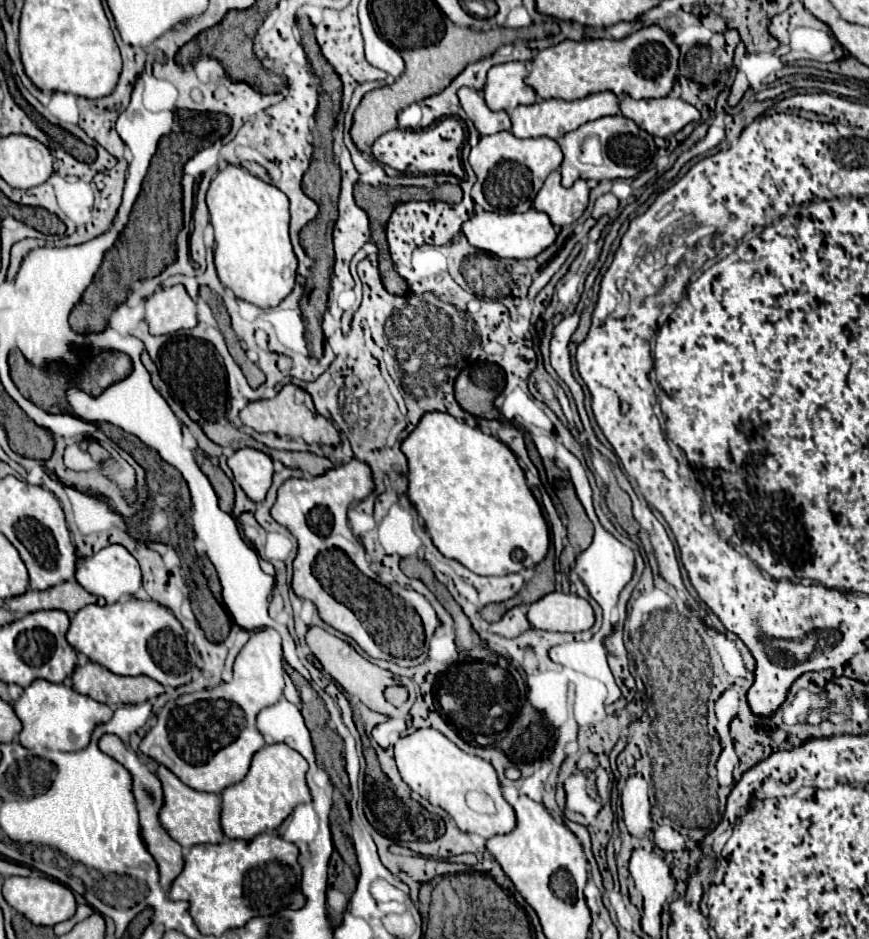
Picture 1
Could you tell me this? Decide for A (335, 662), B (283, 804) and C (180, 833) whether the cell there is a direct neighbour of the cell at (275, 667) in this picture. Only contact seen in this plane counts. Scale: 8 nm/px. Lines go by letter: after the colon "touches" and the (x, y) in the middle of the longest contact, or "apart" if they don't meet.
A: apart
B: touches (246, 772)
C: touches (186, 783)

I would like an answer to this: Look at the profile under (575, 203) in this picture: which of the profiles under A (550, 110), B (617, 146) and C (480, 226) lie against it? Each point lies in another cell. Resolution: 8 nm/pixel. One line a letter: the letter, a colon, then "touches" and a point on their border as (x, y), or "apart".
A: apart
B: touches (572, 184)
C: touches (546, 215)

